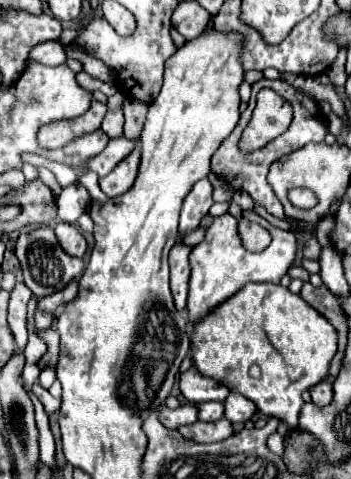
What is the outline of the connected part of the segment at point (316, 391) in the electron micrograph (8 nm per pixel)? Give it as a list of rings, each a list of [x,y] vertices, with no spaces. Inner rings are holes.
[[[322,381],[318,385],[314,385],[310,389],[310,395],[312,395],[312,403],[318,405],[318,407],[326,407],[332,403],[332,383],[330,381]]]

